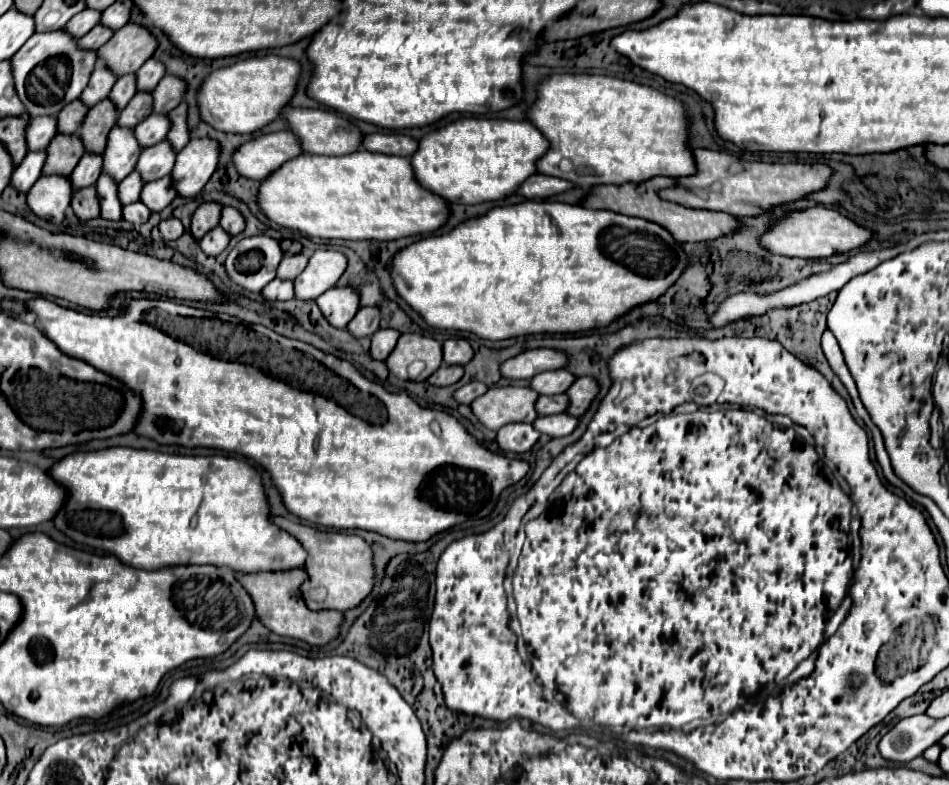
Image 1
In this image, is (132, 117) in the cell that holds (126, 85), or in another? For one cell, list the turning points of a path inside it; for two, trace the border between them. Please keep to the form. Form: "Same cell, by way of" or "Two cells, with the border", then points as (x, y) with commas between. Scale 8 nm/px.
Two cells, with the border (119, 110), (124, 109), (124, 107), (128, 105), (128, 103), (132, 100), (132, 97), (134, 97), (134, 95), (136, 95), (138, 91)

